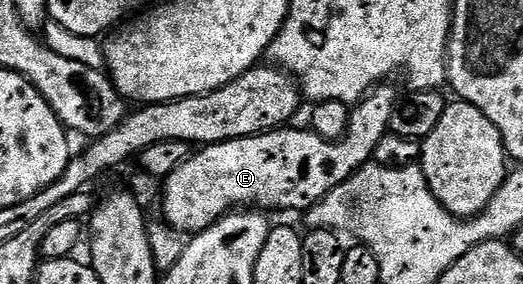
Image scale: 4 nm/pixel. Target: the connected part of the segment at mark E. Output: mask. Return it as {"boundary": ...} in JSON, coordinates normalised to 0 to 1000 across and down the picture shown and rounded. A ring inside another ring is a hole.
{"boundary":[[[730,299],[709,317],[671,387],[669,447],[650,489],[620,489],[598,454],[568,461],[562,440],[545,454],[511,461],[507,475],[484,475],[478,489],[446,489],[426,504],[403,504],[373,528],[363,563],[344,581],[315,630],[310,673],[310,743],[317,754],[315,782],[335,817],[363,813],[377,820],[398,806],[415,778],[438,757],[449,736],[472,722],[491,722],[511,746],[572,743],[583,750],[602,729],[635,665],[642,665],[658,637],[665,637],[683,602],[694,599],[715,556],[719,511],[727,511],[727,482],[740,475],[750,426],[750,384],[765,345],[765,320],[753,306]]]}

